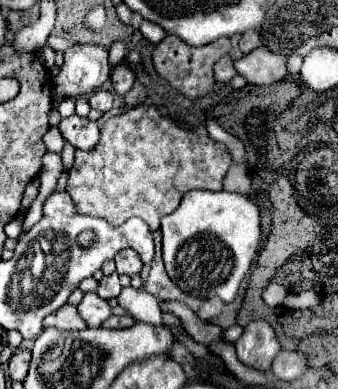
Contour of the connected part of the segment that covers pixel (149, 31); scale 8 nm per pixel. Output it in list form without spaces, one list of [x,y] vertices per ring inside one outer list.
[[[143,20],[143,24],[140,25],[139,30],[149,42],[159,42],[163,40],[165,36],[165,31],[158,25],[148,20]]]

